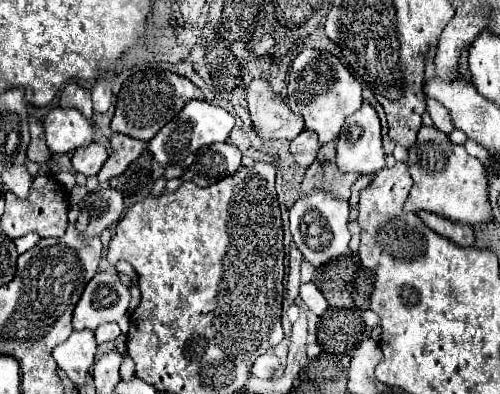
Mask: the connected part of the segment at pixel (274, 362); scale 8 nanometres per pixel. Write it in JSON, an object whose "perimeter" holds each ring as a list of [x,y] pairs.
{"perimeter":[[[269,350],[255,361],[251,374],[258,378],[271,378],[279,367],[279,359],[273,350]]]}

